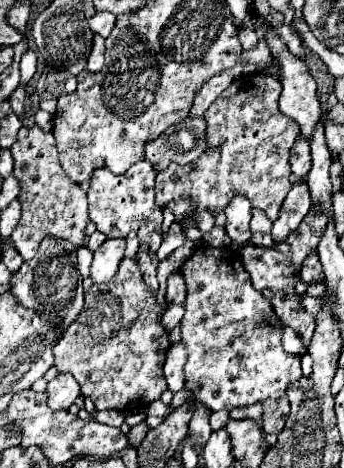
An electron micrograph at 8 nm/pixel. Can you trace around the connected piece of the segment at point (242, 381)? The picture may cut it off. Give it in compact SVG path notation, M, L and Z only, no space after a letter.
M198 247L178 269L186 281L188 297L184 301L186 315L180 323L182 327L182 343L188 349L188 361L184 367L186 389L192 391L194 399L202 403L210 411L248 407L254 403L262 405L262 429L264 433L278 435L284 429L286 417L290 413L290 403L286 397L286 389L290 383L300 381L300 357L290 355L282 349L282 333L284 325L274 315L274 309L268 299L262 297L260 291L254 291L250 283L250 275L244 269L238 251L214 249L214 247Z

